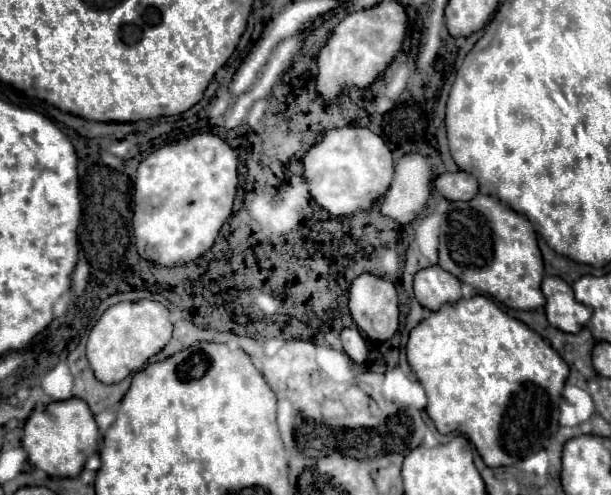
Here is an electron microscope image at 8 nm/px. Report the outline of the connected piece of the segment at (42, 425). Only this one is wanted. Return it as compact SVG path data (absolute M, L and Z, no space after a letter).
M81 398L51 402L43 410L35 410L29 416L23 432L23 448L29 454L29 462L49 476L77 476L83 470L85 460L97 450L97 442L97 422L87 402Z

